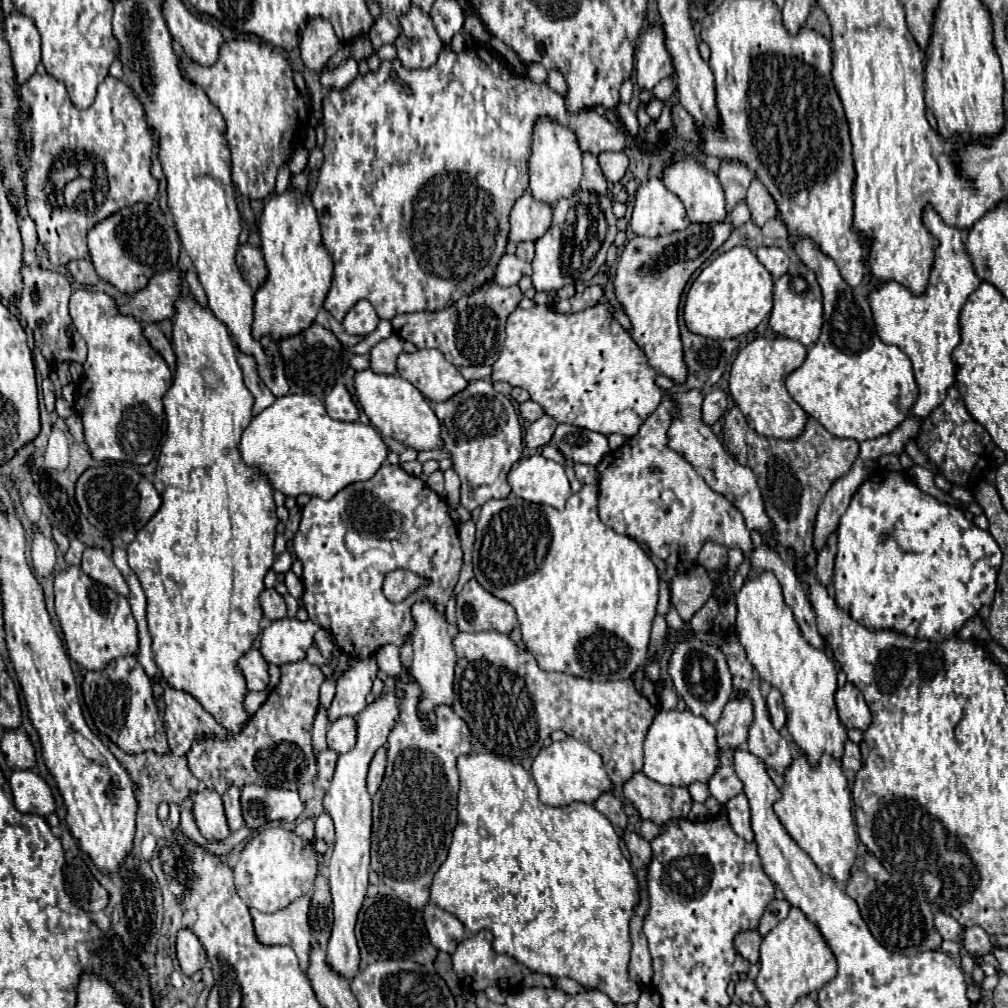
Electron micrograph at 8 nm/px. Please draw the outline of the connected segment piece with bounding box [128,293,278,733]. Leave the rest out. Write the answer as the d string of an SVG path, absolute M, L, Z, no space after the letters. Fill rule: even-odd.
M192 293L182 295L180 299L176 299L174 303L174 325L172 325L172 347L176 353L176 373L174 373L174 383L172 387L166 391L164 395L164 413L166 413L166 423L168 423L168 431L166 431L166 443L160 451L158 457L158 469L154 475L154 487L160 491L162 495L162 507L156 511L156 515L144 525L144 529L140 529L136 533L136 539L130 543L128 547L128 565L130 569L136 573L144 593L146 593L146 617L148 617L148 629L152 635L152 649L154 649L154 659L158 669L162 671L164 679L174 687L174 689L182 689L190 695L194 695L200 705L226 729L238 733L242 729L242 725L248 721L248 713L242 707L242 699L246 695L246 683L242 673L236 669L236 661L252 647L254 639L260 633L260 621L262 621L262 607L258 601L260 591L264 589L264 575L268 573L268 569L274 563L274 537L276 537L276 525L278 525L278 517L276 517L276 505L272 499L272 485L268 481L266 475L262 475L262 471L258 467L248 467L240 453L238 453L238 443L240 437L244 433L244 429L248 427L248 423L252 421L252 395L250 391L244 387L242 381L242 371L240 365L236 363L236 351L230 339L230 333L226 329L226 325L222 321L218 321L214 317L214 313L208 307L202 307ZM218 369L218 383L216 383L216 375L208 373L208 379L204 377L204 371L212 371Z

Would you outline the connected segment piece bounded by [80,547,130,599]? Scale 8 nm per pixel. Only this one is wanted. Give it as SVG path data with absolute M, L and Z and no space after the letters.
M88 547L84 551L84 557L82 557L82 571L92 577L94 581L106 585L106 587L112 587L118 595L122 597L130 597L130 589L122 577L122 573L116 569L116 565L112 563L112 559L102 551L102 549L96 549L96 547Z

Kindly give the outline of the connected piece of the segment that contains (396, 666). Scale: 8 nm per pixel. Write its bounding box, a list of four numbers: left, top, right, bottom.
[376,645,400,677]

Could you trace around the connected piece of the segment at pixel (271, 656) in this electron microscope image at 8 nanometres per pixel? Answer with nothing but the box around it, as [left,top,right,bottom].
[260,619,318,665]

